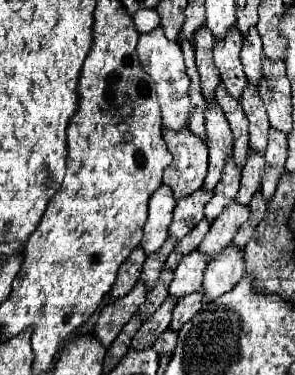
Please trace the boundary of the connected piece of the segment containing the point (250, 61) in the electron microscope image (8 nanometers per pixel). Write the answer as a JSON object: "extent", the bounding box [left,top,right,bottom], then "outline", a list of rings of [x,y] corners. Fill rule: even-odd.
{"extent":[241,29,263,87],"outline":[[[249,29],[249,37],[245,37],[243,41],[243,49],[241,49],[241,61],[243,61],[243,69],[245,75],[249,79],[251,85],[259,87],[261,79],[263,79],[263,49],[261,49],[261,37],[255,29]]]}

